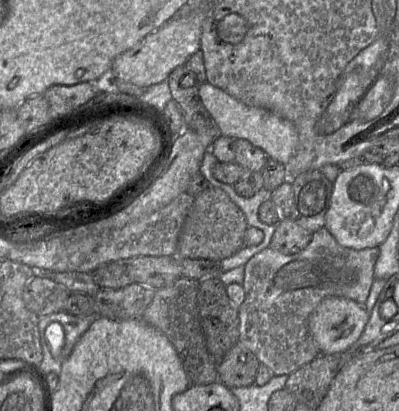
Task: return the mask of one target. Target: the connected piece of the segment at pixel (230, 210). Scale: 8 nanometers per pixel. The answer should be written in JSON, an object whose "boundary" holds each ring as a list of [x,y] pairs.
{"boundary":[[[210,186],[198,196],[181,229],[177,256],[187,259],[206,259],[219,262],[229,258],[244,246],[248,224],[242,210],[220,188]]]}

